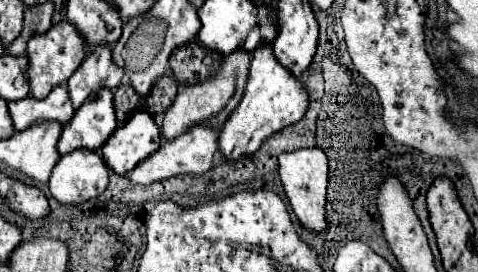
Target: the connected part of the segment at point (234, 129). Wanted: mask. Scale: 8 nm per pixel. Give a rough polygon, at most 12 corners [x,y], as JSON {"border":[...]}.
{"border":[[252,54],[244,96],[220,132],[224,160],[298,122],[310,96],[276,60]]}

